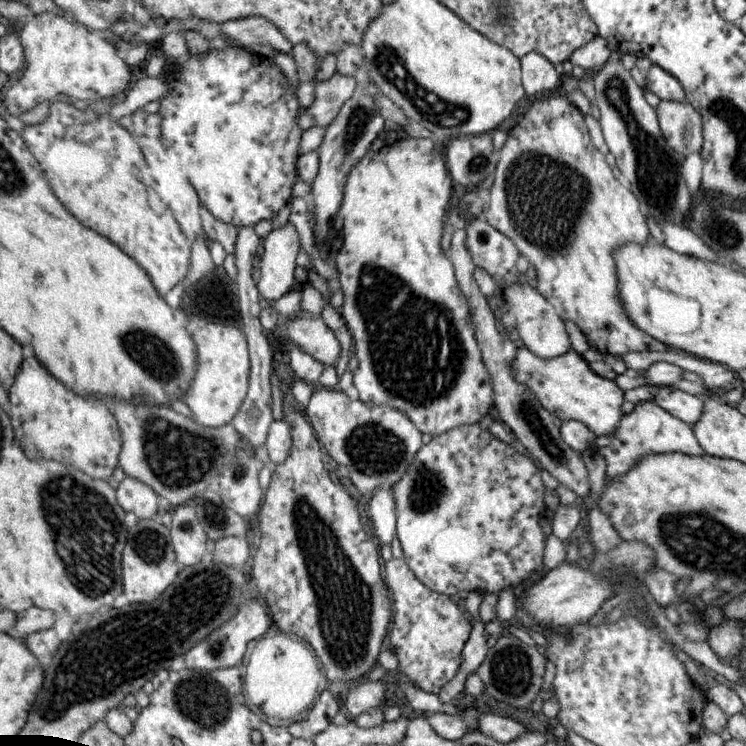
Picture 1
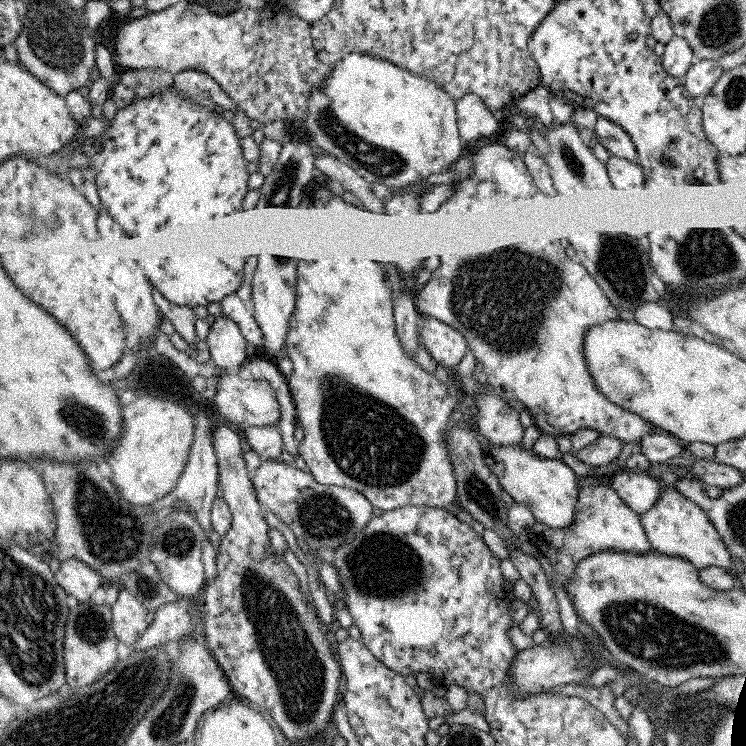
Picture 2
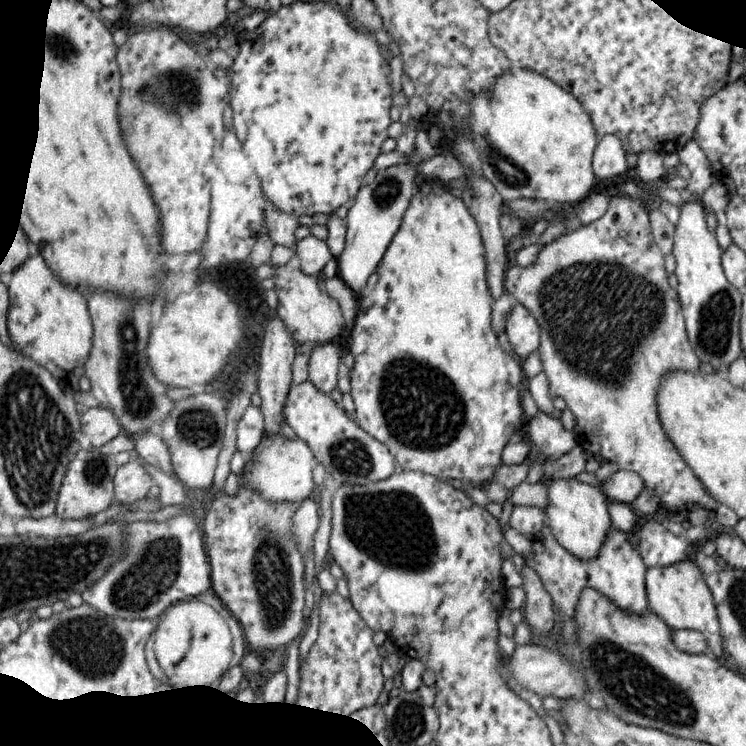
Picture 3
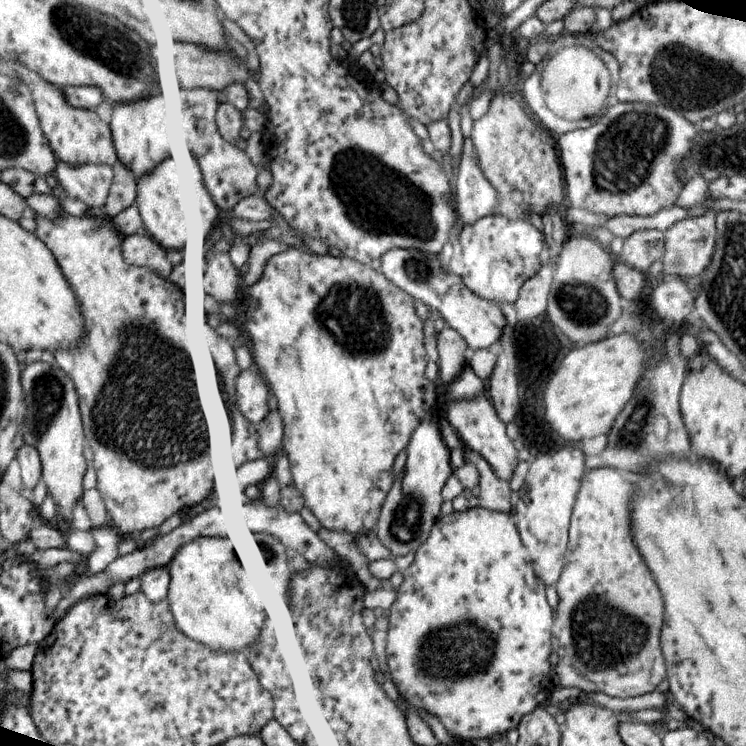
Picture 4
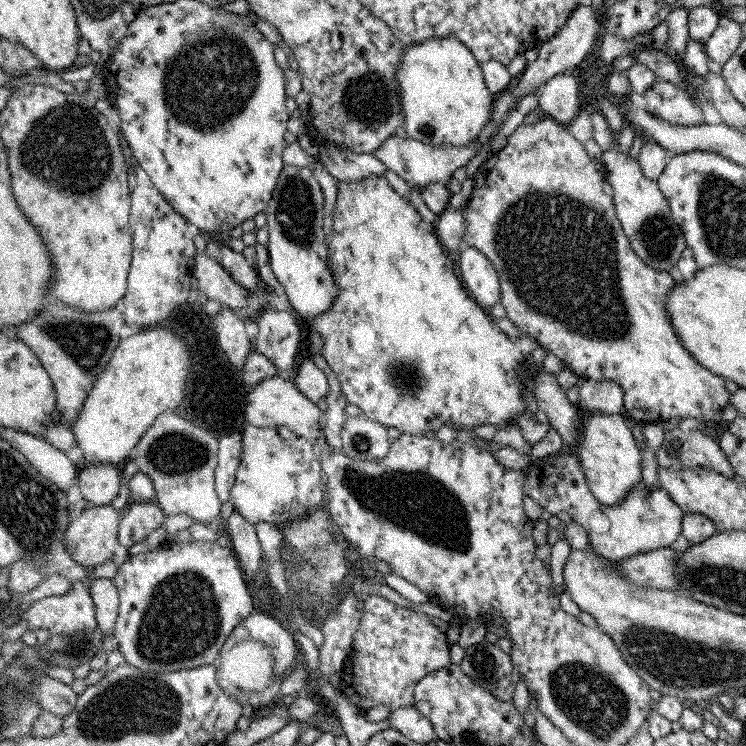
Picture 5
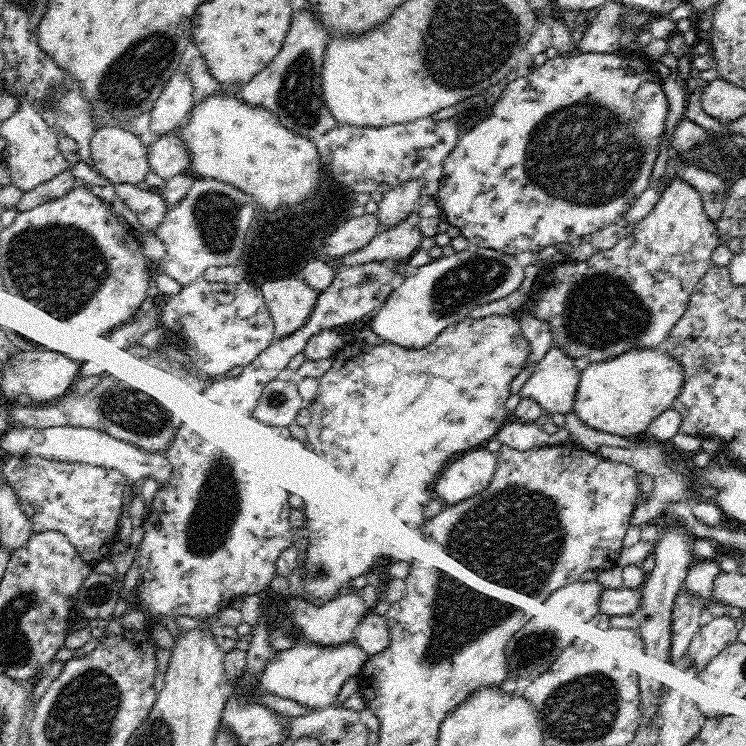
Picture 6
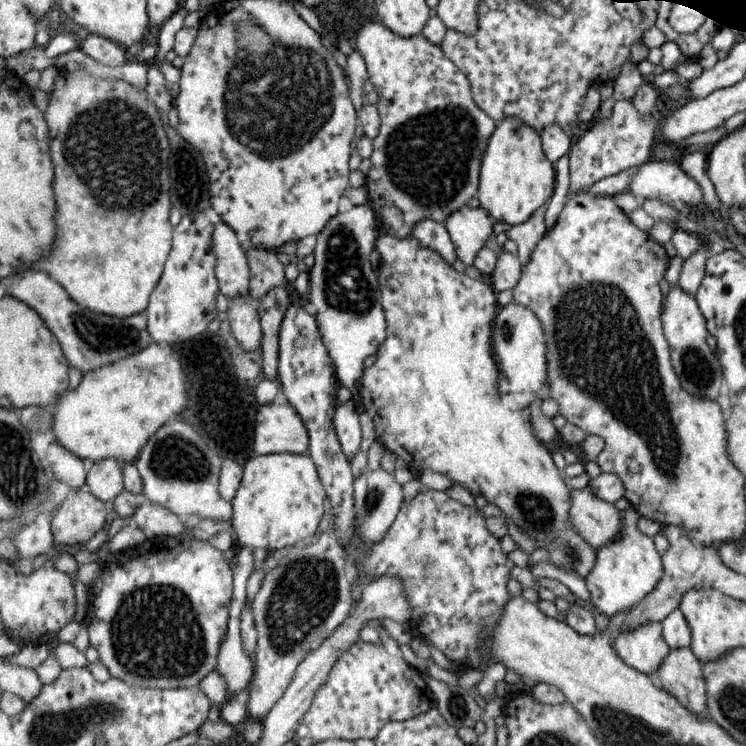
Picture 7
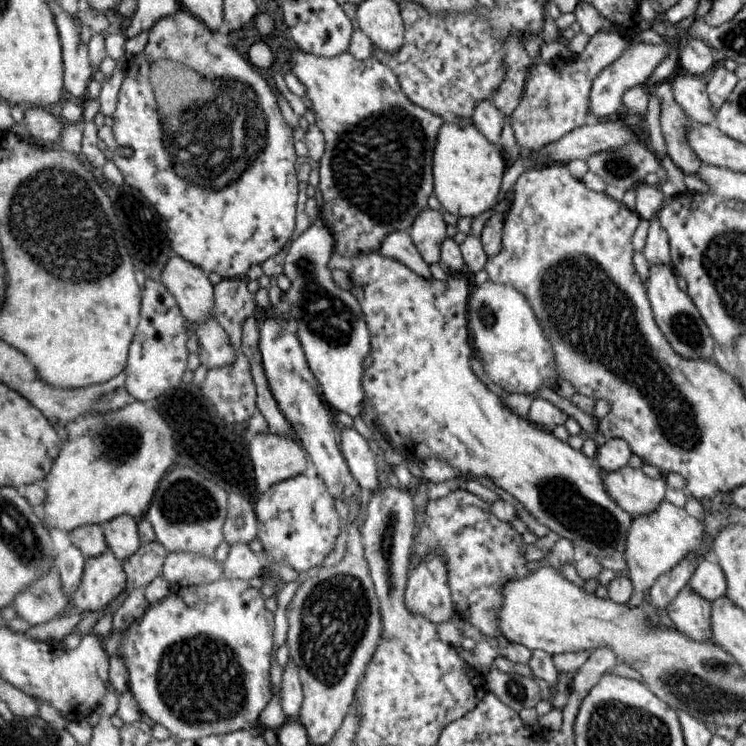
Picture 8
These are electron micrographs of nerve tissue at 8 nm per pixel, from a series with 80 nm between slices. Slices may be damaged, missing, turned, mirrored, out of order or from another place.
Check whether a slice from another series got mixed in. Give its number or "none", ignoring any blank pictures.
none

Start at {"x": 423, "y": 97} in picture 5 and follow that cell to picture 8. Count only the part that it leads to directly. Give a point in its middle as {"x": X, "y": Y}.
{"x": 468, "y": 171}

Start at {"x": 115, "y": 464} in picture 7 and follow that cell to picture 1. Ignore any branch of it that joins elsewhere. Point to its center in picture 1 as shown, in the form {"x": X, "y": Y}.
{"x": 136, "y": 498}

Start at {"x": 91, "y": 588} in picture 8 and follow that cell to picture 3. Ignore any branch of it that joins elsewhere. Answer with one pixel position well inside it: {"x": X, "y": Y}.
{"x": 81, "y": 494}

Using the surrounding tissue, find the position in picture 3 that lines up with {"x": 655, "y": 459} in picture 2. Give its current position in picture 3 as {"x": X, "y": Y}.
{"x": 679, "y": 509}

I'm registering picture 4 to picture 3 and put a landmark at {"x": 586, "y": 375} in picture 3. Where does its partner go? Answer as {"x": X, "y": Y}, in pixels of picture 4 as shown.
{"x": 175, "y": 362}

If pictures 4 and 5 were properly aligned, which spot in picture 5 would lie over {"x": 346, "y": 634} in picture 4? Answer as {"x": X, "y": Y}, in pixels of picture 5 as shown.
{"x": 316, "y": 72}

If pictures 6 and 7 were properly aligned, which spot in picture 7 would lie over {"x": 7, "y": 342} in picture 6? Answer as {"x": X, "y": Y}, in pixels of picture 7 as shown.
{"x": 185, "y": 685}

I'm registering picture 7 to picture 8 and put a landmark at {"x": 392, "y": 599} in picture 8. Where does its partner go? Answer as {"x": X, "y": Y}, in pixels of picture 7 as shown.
{"x": 359, "y": 589}

